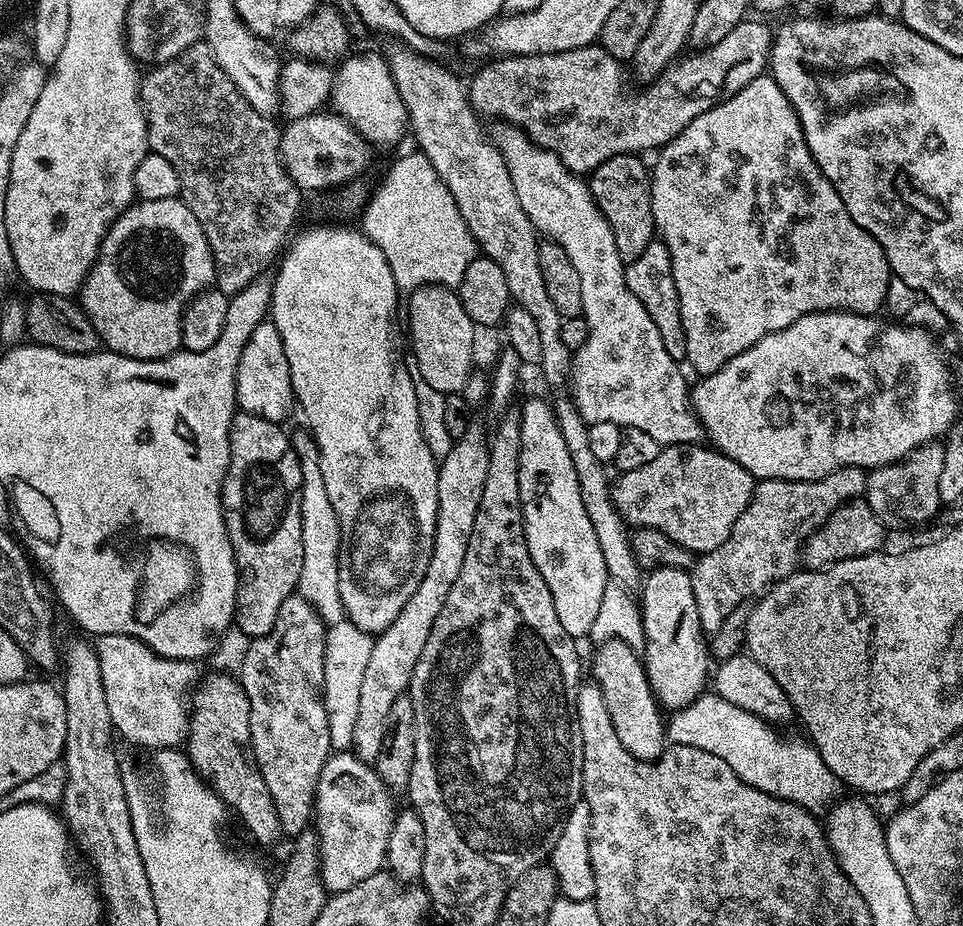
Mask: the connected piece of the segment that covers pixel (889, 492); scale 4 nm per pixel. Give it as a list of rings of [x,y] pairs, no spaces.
[[[940,442],[925,444],[897,464],[885,464],[883,468],[873,468],[867,473],[868,505],[889,529],[904,528],[907,524],[924,524],[936,511],[936,515],[941,511],[938,481],[942,478],[944,449],[945,445]]]

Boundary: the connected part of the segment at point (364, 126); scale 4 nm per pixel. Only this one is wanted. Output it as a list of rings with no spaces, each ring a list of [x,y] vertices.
[[[372,52],[351,56],[339,65],[340,69],[335,69],[330,97],[331,111],[353,124],[357,132],[373,146],[398,143],[409,131],[408,111],[398,94],[398,86],[387,62],[383,55],[376,53],[375,56]]]

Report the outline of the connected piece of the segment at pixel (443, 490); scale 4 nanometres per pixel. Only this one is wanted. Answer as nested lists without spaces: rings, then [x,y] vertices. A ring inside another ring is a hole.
[[[480,422],[473,423],[472,428],[466,430],[466,434],[462,434],[462,438],[455,441],[452,449],[439,461],[438,518],[432,557],[426,566],[426,574],[418,590],[410,594],[406,606],[402,606],[398,618],[394,618],[394,622],[390,622],[390,626],[386,626],[386,630],[375,637],[376,645],[374,650],[370,650],[370,662],[362,678],[358,719],[354,722],[351,747],[364,760],[374,762],[378,758],[388,730],[390,708],[400,695],[407,693],[418,654],[422,654],[422,646],[426,646],[426,638],[430,638],[434,618],[438,618],[438,610],[442,610],[442,602],[446,602],[450,586],[454,586],[458,570],[462,570],[462,558],[466,558],[466,546],[474,530],[474,514],[478,514],[478,502],[482,502],[487,465],[488,444],[486,436],[484,440],[484,428]]]

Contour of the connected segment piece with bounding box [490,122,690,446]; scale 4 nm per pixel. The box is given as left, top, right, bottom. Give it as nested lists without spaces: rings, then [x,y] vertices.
[[[496,122],[490,128],[490,139],[495,148],[500,149],[502,158],[506,162],[506,170],[510,170],[510,182],[514,182],[514,191],[518,193],[518,202],[522,202],[522,210],[526,210],[526,218],[536,228],[541,237],[555,242],[566,250],[570,262],[578,269],[578,278],[582,278],[582,306],[583,319],[588,319],[588,337],[580,349],[575,349],[570,360],[570,399],[580,411],[584,423],[591,426],[610,422],[621,429],[633,428],[646,430],[654,442],[662,446],[669,444],[686,444],[686,430],[678,426],[674,420],[674,396],[690,396],[690,392],[682,392],[682,385],[686,383],[685,369],[670,354],[666,354],[666,346],[662,346],[662,334],[658,334],[658,326],[646,314],[646,306],[626,286],[624,270],[626,262],[618,254],[618,246],[614,242],[614,234],[606,222],[606,218],[598,210],[592,197],[591,187],[584,184],[577,173],[567,168],[562,161],[550,150],[533,144],[531,138],[517,128],[515,124]]]

